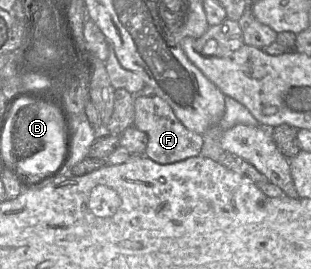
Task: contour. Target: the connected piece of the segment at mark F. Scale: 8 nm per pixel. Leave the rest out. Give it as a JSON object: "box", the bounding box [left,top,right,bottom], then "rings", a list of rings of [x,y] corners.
{"box":[133,95,203,164],"rings":[[[135,95],[135,119],[133,126],[145,132],[148,143],[144,152],[146,157],[160,164],[170,164],[190,157],[199,156],[203,136],[187,129],[174,114],[170,105],[159,96]]]}

